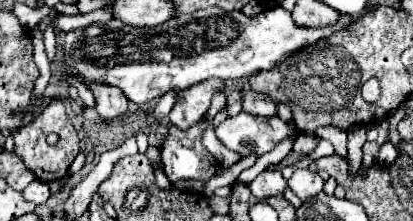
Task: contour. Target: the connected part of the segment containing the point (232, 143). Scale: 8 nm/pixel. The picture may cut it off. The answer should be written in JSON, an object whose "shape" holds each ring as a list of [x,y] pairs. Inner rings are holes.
{"shape":[[[240,112],[238,116],[226,118],[218,128],[216,136],[224,146],[238,152],[242,158],[256,154],[262,156],[276,148],[278,142],[284,138],[296,136],[296,126],[284,122],[282,118],[266,118],[266,116],[252,116]]]}

